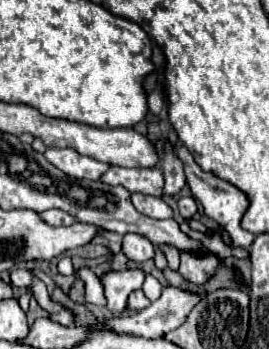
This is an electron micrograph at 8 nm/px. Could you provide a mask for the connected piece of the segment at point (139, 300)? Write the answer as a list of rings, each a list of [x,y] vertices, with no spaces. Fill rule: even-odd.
[[[134,291],[128,299],[128,307],[134,309],[134,311],[140,311],[140,309],[146,309],[150,305],[150,301],[146,299],[146,295],[142,291]]]

